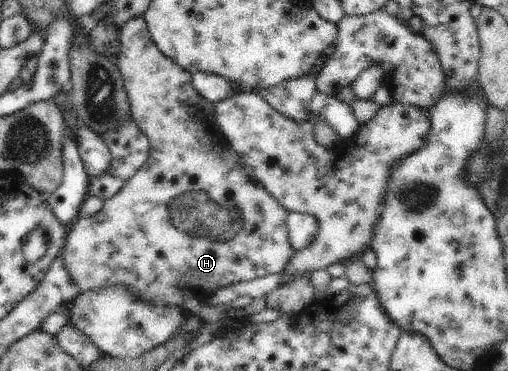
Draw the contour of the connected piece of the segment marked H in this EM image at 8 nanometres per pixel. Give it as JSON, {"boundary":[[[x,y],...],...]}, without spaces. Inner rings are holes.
{"boundary":[[[143,16],[129,20],[119,30],[120,46],[116,56],[124,90],[130,103],[131,116],[137,122],[137,127],[149,138],[151,150],[148,160],[136,171],[136,174],[116,193],[116,196],[104,201],[103,209],[94,216],[76,220],[68,229],[64,248],[60,256],[76,284],[78,290],[83,293],[92,289],[107,287],[108,285],[127,286],[137,297],[152,303],[153,305],[168,305],[182,308],[183,301],[194,297],[204,302],[218,289],[249,281],[258,277],[265,277],[282,272],[295,251],[288,240],[287,216],[290,211],[285,209],[262,185],[250,177],[248,168],[239,162],[239,156],[226,144],[225,137],[215,128],[214,114],[215,103],[210,102],[193,87],[193,73],[182,68],[169,56],[166,56],[152,40],[146,19]]]}

